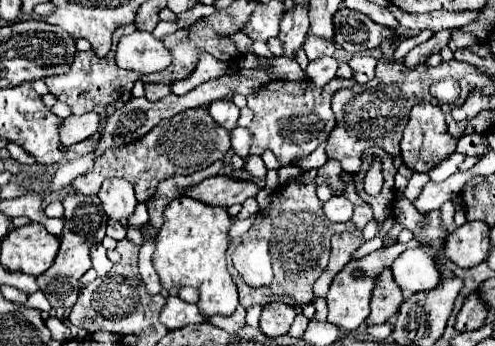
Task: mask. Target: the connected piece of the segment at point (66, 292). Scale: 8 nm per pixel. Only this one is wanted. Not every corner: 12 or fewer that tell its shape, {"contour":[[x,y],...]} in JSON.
{"contour":[[64,197],[60,251],[36,279],[54,309],[70,309],[108,215],[98,197]]}

